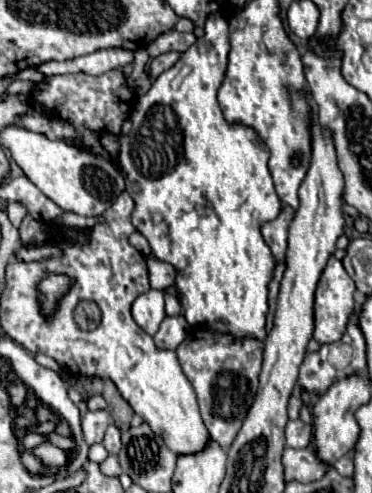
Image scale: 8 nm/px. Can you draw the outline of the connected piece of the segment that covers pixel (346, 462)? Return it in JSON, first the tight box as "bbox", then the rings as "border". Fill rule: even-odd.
{"bbox":[334,450,354,476],"border":[[[350,450],[346,456],[338,458],[338,460],[334,462],[334,468],[336,468],[342,476],[352,476],[352,472],[354,472],[354,452]]]}

